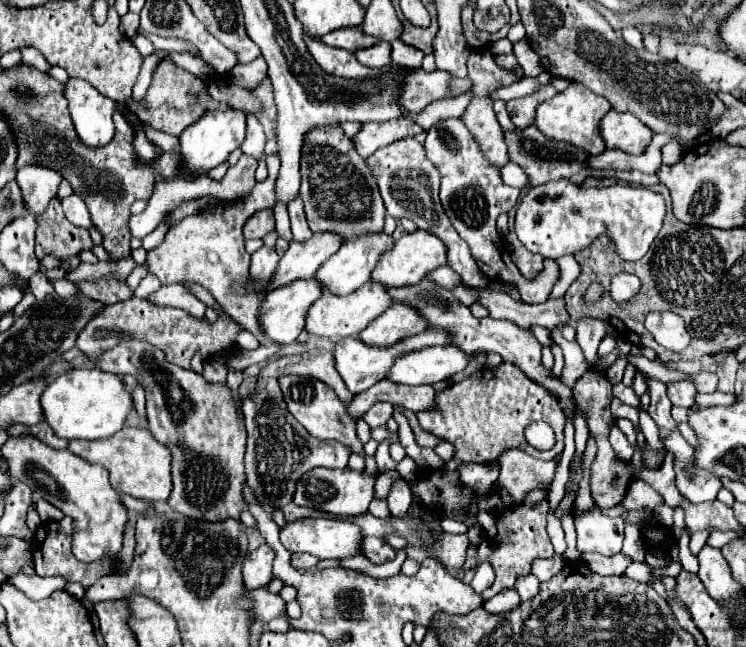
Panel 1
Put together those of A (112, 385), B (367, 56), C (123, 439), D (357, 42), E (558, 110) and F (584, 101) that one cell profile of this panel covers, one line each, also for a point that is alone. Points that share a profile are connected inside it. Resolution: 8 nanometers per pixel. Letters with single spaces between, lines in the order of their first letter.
A
B
C
D
E F

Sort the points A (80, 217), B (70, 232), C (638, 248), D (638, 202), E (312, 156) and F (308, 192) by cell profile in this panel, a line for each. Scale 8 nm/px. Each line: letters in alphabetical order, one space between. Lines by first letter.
A
B
C D
E F

